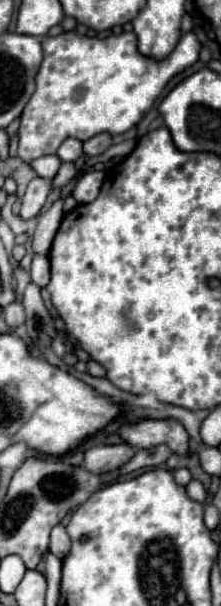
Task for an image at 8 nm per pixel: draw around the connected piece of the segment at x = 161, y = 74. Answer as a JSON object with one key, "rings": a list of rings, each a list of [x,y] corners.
{"rings":[[[67,31],[57,37],[45,37],[41,45],[45,57],[37,73],[37,89],[21,115],[19,127],[19,157],[25,163],[57,153],[67,137],[87,141],[103,131],[111,135],[129,131],[153,107],[169,79],[193,65],[201,51],[193,31],[183,33],[175,49],[161,61],[139,53],[133,31],[105,39]]]}

